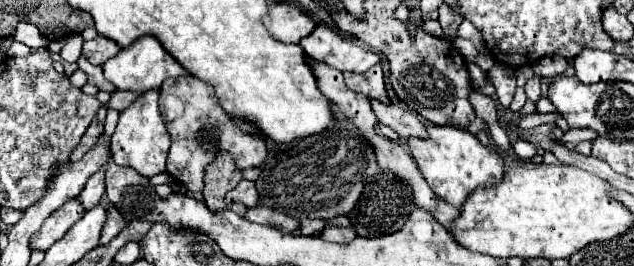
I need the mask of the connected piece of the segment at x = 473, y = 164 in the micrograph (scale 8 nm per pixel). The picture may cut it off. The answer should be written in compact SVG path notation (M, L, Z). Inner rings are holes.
M429 125L425 139L409 139L411 155L417 161L429 187L447 203L461 207L471 191L483 185L497 185L503 179L505 165L493 143L481 145L481 141L457 125Z

